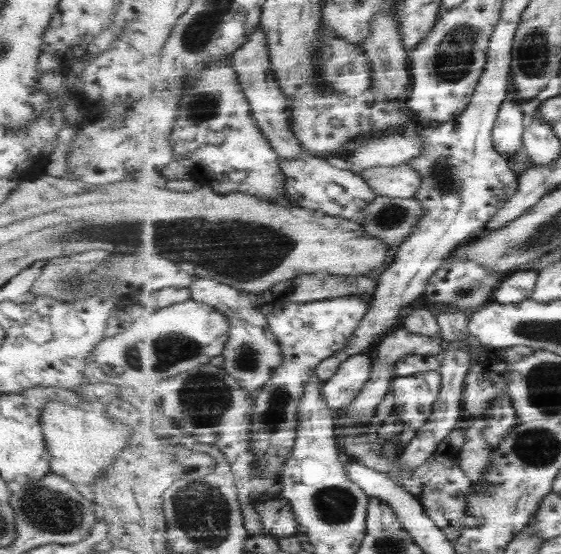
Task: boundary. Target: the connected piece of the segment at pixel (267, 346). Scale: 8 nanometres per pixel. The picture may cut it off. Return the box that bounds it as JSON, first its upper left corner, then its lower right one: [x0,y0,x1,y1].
[189,275,283,396]

